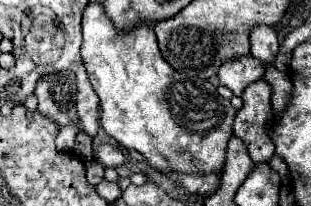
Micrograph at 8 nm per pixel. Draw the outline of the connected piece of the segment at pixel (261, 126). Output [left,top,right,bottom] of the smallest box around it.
[233,80,275,164]

